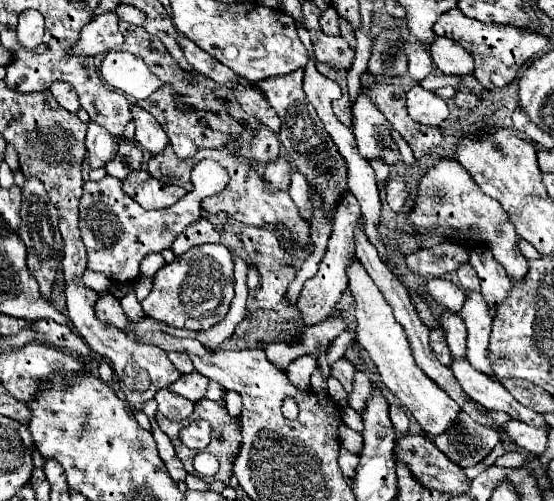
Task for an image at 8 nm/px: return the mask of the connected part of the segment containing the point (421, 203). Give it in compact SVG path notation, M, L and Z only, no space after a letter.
M440 157L440 161L434 167L428 167L424 171L424 175L420 179L420 185L418 185L416 205L410 211L410 215L406 217L406 221L412 225L414 233L418 233L418 235L438 235L442 239L458 239L458 237L466 239L470 233L474 233L474 235L478 235L476 243L482 243L482 245L486 245L492 251L492 255L498 259L498 263L506 269L508 277L512 277L512 279L524 279L524 275L526 275L528 261L522 257L522 253L518 249L518 239L520 237L514 231L514 225L510 223L506 211L502 211L502 205L496 199L484 195L482 189L468 175L468 171L460 163L456 163L454 159L442 159Z

